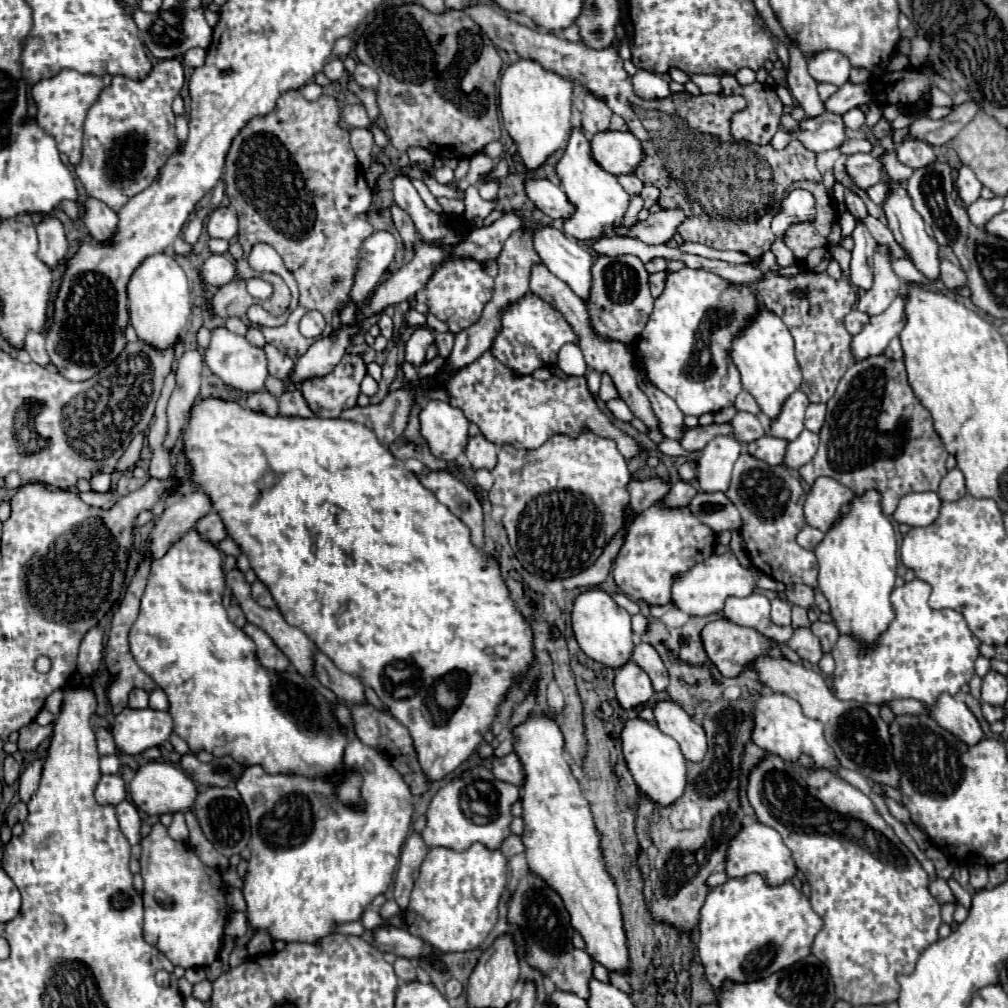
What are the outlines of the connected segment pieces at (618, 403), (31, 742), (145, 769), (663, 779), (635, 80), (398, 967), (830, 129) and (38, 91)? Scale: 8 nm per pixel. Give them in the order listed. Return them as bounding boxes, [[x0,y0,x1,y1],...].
[[606,399,634,423],[18,723,52,751],[130,761,198,815],[622,719,686,807],[632,71,670,99],[394,957,416,983],[782,111,848,153],[32,69,104,165]]

